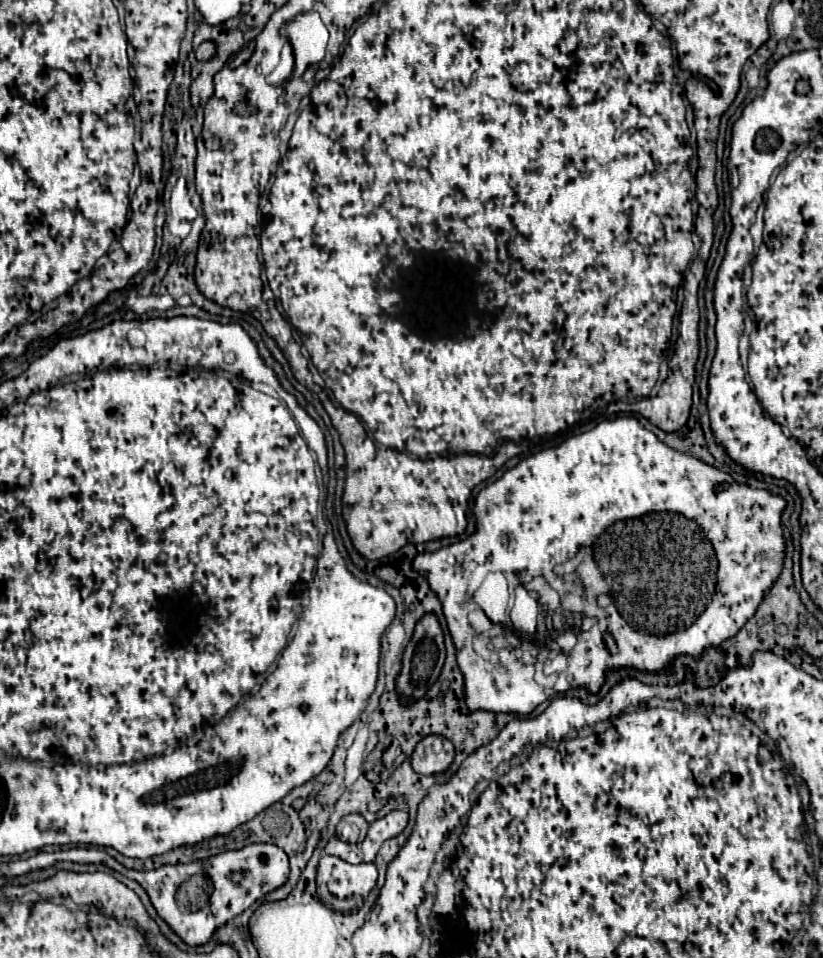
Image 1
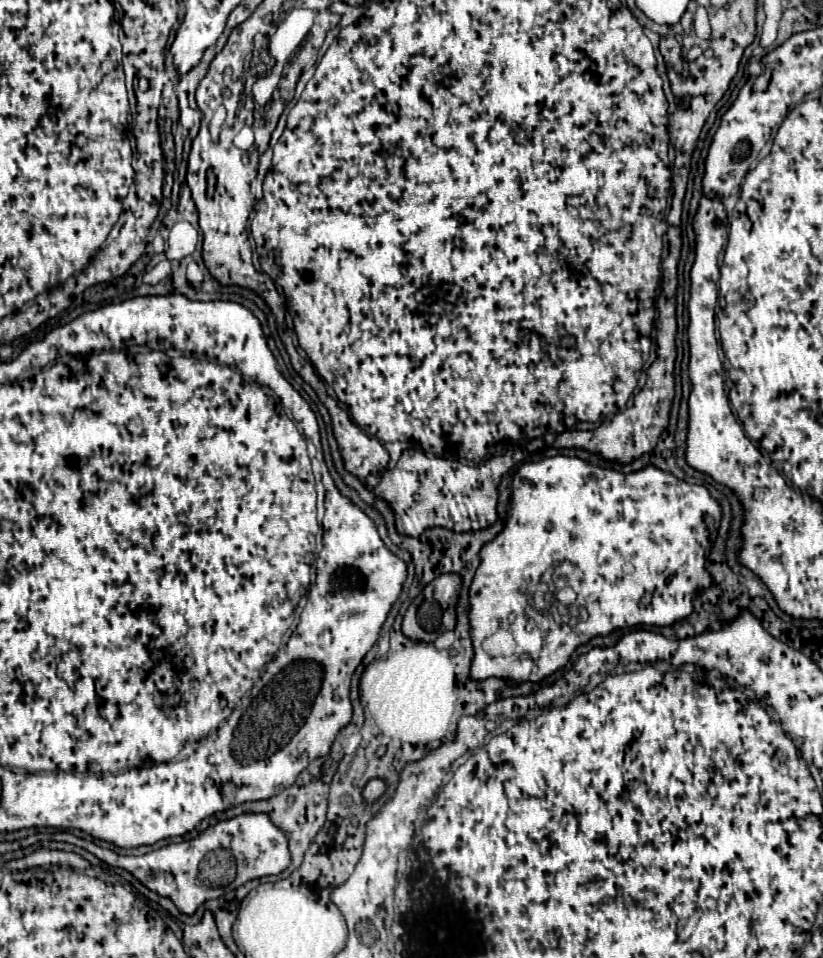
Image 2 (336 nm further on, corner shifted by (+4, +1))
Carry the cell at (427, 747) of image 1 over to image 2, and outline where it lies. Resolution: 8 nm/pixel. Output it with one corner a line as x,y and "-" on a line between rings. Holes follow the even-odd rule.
370,779
362,790
362,795
367,803
377,801
384,793
386,793
388,785
384,779

